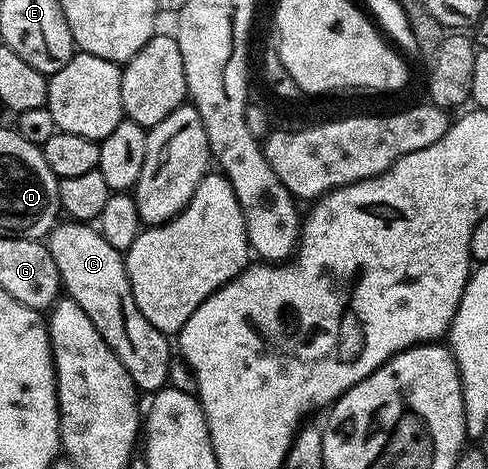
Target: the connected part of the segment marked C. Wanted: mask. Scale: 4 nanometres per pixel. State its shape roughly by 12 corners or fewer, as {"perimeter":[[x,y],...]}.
{"perimeter":[[82,221],[45,243],[66,295],[136,389],[168,387],[173,344],[138,310],[124,255]]}

